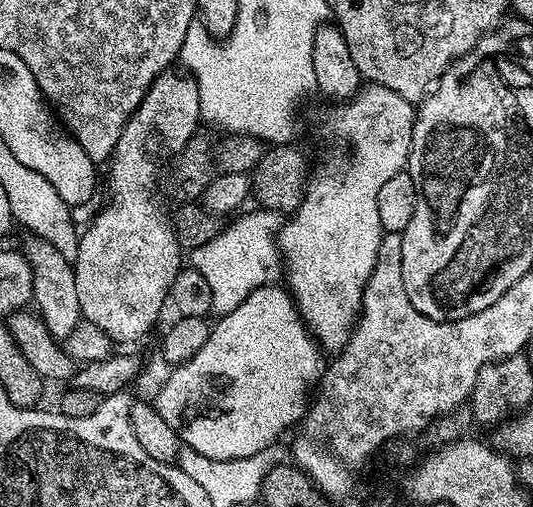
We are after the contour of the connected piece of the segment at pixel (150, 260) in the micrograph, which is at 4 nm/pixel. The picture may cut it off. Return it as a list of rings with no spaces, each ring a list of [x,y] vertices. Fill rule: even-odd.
[[[166,69],[157,76],[157,79],[145,92],[145,100],[138,105],[136,111],[133,112],[128,121],[125,122],[125,127],[121,130],[119,141],[113,149],[111,158],[108,160],[107,168],[109,167],[109,204],[106,207],[102,206],[97,214],[93,217],[93,222],[88,227],[80,232],[77,240],[77,257],[73,263],[73,272],[75,273],[75,289],[79,293],[79,309],[81,310],[81,318],[91,321],[91,325],[99,325],[99,329],[103,329],[103,333],[107,333],[110,339],[118,344],[129,343],[132,339],[141,339],[153,326],[157,323],[157,318],[161,315],[161,310],[167,307],[169,298],[169,290],[175,281],[175,277],[181,271],[183,260],[183,248],[177,242],[177,234],[173,232],[173,225],[170,216],[165,215],[165,211],[161,208],[161,199],[157,196],[157,154],[161,151],[161,143],[165,147],[175,147],[181,149],[185,146],[190,138],[198,134],[199,127],[197,123],[202,122],[201,106],[199,105],[199,89],[197,82],[193,80],[193,76],[188,73],[180,73],[176,75],[173,69]]]

